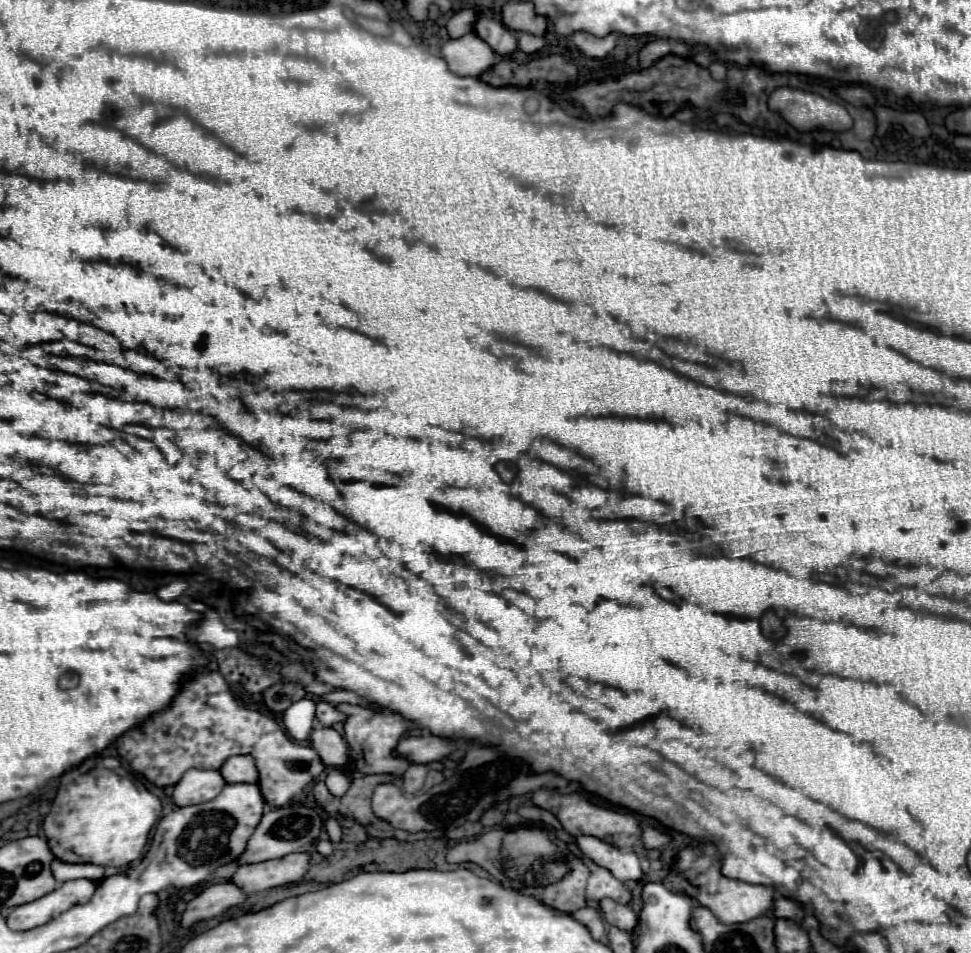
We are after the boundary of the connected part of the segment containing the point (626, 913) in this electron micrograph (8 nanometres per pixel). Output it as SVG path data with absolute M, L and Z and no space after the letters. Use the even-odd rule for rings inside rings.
M610 898L600 900L600 906L598 906L598 908L600 908L602 918L604 918L608 924L612 924L612 926L624 930L624 932L632 932L634 926L638 924L636 914L634 914L628 906L622 906L622 904L618 904L618 902L610 900Z

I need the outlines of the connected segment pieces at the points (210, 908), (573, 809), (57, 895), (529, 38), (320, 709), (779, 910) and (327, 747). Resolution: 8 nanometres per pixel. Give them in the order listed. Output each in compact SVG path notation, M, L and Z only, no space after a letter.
M232 882L212 884L202 894L198 894L194 900L188 902L186 910L182 912L180 926L188 928L194 922L200 922L200 920L206 920L206 918L212 918L212 916L220 916L228 908L238 906L244 900L246 900L246 894L238 886L234 886Z
M542 788L530 796L530 802L538 808L552 812L562 822L564 830L572 836L594 836L594 838L600 838L616 848L632 848L634 844L640 842L640 834L642 834L640 822L632 814L610 810L604 806L596 806L580 794L558 794L556 790Z
M72 880L66 884L60 884L60 888L56 888L54 892L30 904L22 904L14 908L8 914L6 924L10 930L16 930L16 932L42 926L50 922L50 918L72 908L74 904L84 904L86 900L90 900L94 890L96 890L96 884L92 880Z
M520 34L520 38L518 38L518 46L520 46L520 50L526 52L526 54L532 54L532 52L536 52L536 50L540 50L540 48L544 48L544 46L548 46L548 44L550 44L550 42L548 42L544 36Z
M318 700L318 704L316 704L318 726L332 726L334 722L342 722L342 720L346 720L346 716L342 712L338 712L332 704L328 704L324 700Z
M778 892L774 894L774 910L772 910L772 914L774 914L776 918L784 918L784 920L790 920L790 922L794 922L794 924L800 924L802 918L804 918L804 910L802 910L796 902L784 898L784 896L778 894Z
M316 728L312 732L312 748L318 752L320 760L326 766L338 768L346 776L350 776L346 742L344 742L344 738L334 728Z

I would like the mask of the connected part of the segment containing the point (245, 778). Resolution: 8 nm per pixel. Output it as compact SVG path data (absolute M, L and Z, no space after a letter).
M230 756L222 768L222 778L228 784L256 784L258 782L258 770L254 766L254 760L250 756Z

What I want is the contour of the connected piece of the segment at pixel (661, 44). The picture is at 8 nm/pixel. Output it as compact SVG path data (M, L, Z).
M656 38L650 40L644 48L642 48L642 68L652 66L656 60L660 60L662 56L670 54L670 42L664 38Z

